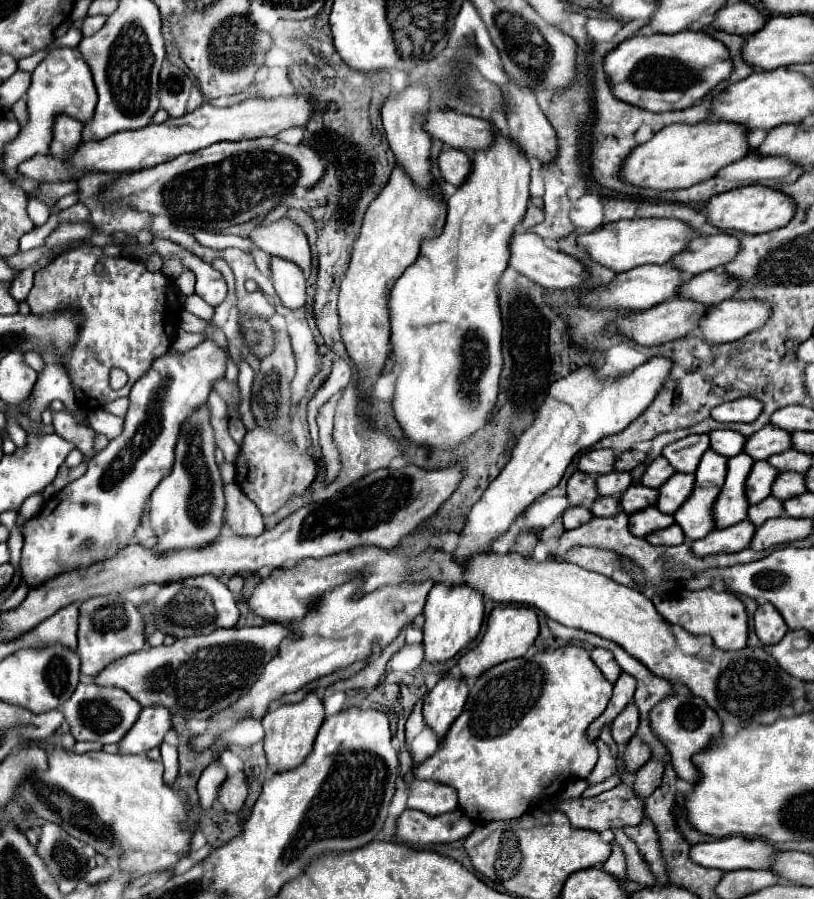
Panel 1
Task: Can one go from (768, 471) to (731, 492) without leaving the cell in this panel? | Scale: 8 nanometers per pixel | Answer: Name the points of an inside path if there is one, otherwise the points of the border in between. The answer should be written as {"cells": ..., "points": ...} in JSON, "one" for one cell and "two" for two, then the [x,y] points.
{"cells":"two","points":[[749,505],[748,499],[745,495],[745,481],[748,479],[748,474],[750,473],[750,470],[752,469],[752,466],[754,465],[755,461]]}

